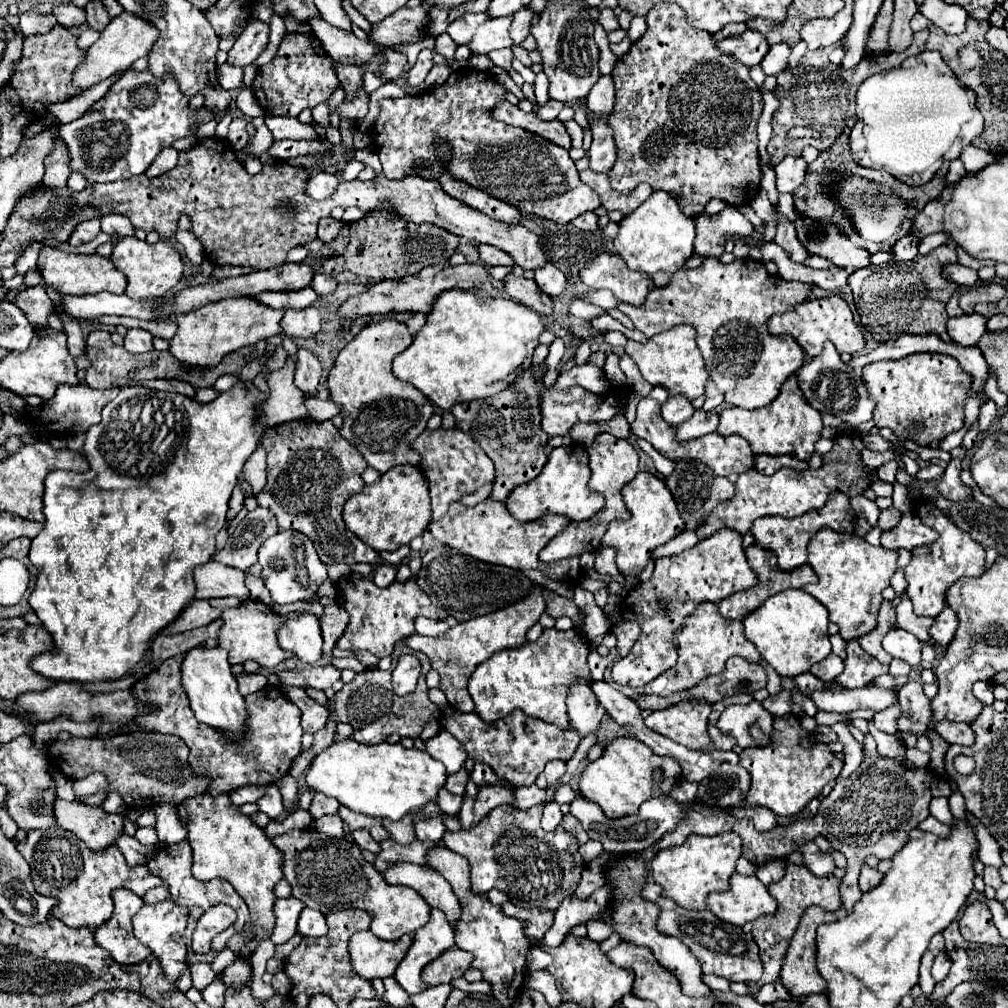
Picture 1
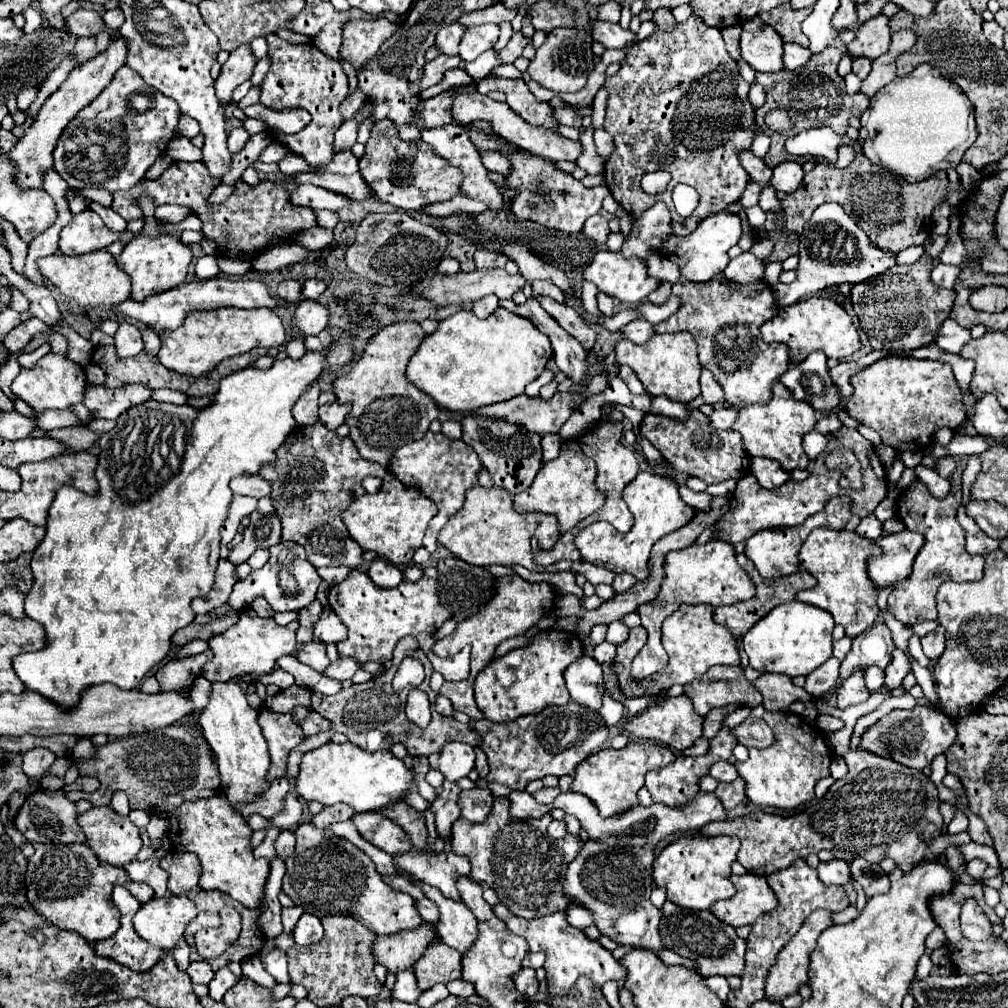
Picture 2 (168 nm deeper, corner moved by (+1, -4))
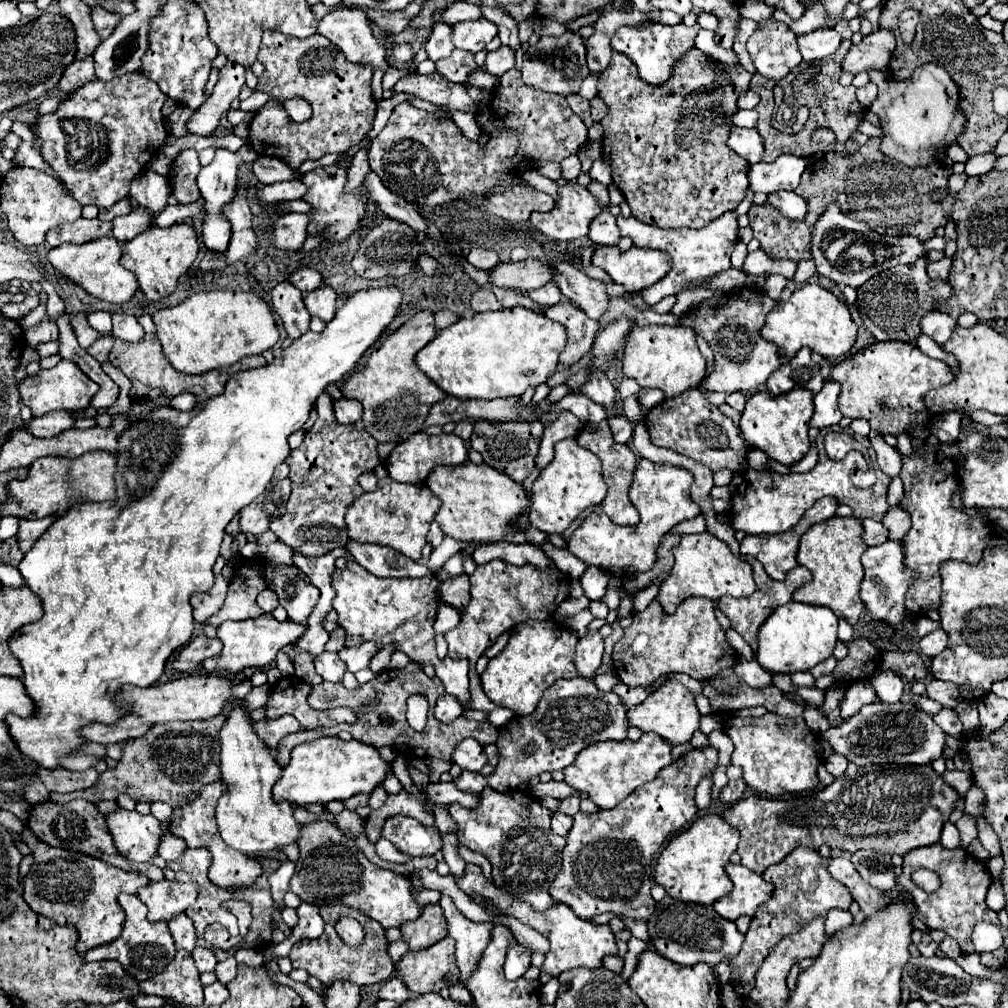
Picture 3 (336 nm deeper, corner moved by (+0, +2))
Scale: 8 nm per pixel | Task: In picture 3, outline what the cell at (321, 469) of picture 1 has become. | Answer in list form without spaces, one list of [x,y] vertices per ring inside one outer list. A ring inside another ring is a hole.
[[[326,392],[318,396],[318,420],[304,434],[300,448],[288,454],[286,462],[290,466],[288,478],[292,480],[292,496],[286,504],[286,514],[270,524],[270,530],[278,536],[278,540],[306,556],[324,556],[348,542],[344,514],[346,508],[360,494],[364,494],[358,486],[358,476],[372,472],[378,464],[382,464],[378,460],[376,440],[368,432],[360,432],[354,426],[338,424],[332,404],[334,400]]]

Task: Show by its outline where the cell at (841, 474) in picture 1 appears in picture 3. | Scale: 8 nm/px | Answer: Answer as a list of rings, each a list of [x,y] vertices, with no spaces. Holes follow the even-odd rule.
[[[824,428],[820,430],[816,444],[818,444],[818,464],[814,470],[806,474],[776,474],[776,472],[758,472],[758,470],[746,470],[744,482],[736,490],[736,496],[732,496],[732,528],[742,530],[746,534],[778,534],[788,532],[796,526],[796,522],[802,518],[802,514],[820,498],[832,496],[838,500],[838,504],[848,504],[854,510],[854,516],[864,520],[882,520],[886,512],[890,510],[890,504],[886,500],[886,492],[890,486],[890,478],[878,470],[878,482],[870,490],[860,490],[852,486],[852,482],[838,482],[836,478],[836,462],[830,460],[824,452],[824,438],[828,432],[842,430],[852,432],[850,428]]]

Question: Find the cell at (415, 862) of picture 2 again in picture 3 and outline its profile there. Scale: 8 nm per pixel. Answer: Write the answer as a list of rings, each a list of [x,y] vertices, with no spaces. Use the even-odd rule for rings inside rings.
[[[468,864],[466,868],[466,876],[462,880],[458,880],[458,886],[466,892],[476,896],[476,900],[490,900],[494,904],[496,910],[500,910],[502,914],[510,914],[522,922],[526,922],[528,926],[532,926],[534,930],[538,930],[544,938],[548,938],[550,942],[550,950],[546,954],[544,966],[540,968],[540,982],[548,980],[548,978],[556,978],[558,974],[566,972],[568,968],[578,968],[578,966],[586,966],[586,968],[598,968],[602,966],[602,958],[610,956],[610,954],[618,954],[616,942],[614,942],[614,932],[610,930],[608,924],[594,924],[590,920],[582,920],[578,918],[572,908],[566,908],[566,904],[554,904],[552,908],[548,908],[546,912],[536,912],[534,908],[530,908],[530,904],[514,898],[512,894],[496,888],[492,884],[492,880],[484,878],[480,866]]]

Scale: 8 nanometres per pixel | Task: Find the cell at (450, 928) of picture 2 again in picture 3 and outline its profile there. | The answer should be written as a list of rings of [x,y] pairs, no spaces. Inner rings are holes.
[[[442,896],[440,906],[448,922],[448,936],[456,940],[456,958],[458,958],[458,968],[462,974],[460,982],[466,982],[474,974],[482,952],[492,940],[494,924],[492,922],[480,922],[480,924],[470,922],[466,916],[462,916],[462,912],[458,912],[450,896]]]

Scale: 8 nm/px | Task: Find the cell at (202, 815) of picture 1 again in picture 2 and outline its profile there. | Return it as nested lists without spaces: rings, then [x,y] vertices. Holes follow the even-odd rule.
[[[211,796],[211,798],[199,798],[191,802],[183,802],[171,816],[169,816],[169,838],[175,846],[175,850],[185,850],[185,852],[195,852],[201,860],[201,878],[199,886],[205,890],[223,890],[231,898],[239,900],[247,908],[261,908],[265,900],[265,884],[269,878],[269,862],[265,858],[255,858],[251,850],[251,834],[253,830],[249,828],[247,820],[235,812],[225,796]]]

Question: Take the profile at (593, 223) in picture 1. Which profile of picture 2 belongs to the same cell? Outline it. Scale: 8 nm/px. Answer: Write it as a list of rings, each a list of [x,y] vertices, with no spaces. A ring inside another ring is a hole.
[[[595,214],[595,216],[589,216],[585,220],[585,226],[583,226],[583,234],[595,242],[605,242],[607,240],[607,234],[609,234],[609,226],[607,226],[607,220],[601,216],[601,214]]]

